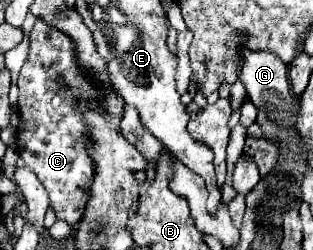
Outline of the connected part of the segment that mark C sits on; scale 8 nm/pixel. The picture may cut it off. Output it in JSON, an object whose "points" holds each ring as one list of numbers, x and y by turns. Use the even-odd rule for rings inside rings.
{"points":[[38,19,28,41,28,57,18,77,18,113,22,119,20,127,16,129,18,153,26,167,32,169,46,187,56,219,76,225,82,219,94,177,94,163,86,151,88,127,76,109,76,101,96,99,102,91,86,75,80,75,74,57,74,45,68,35,48,27],[58,79,66,81,66,89,56,83]]}

